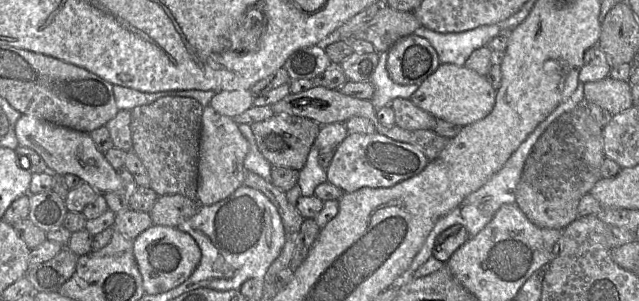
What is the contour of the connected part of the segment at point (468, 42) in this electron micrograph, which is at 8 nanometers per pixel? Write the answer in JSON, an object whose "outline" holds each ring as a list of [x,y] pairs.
{"outline":[[[500,23],[483,25],[459,33],[439,33],[420,26],[415,35],[427,39],[438,54],[441,64],[464,66],[473,51],[487,46],[498,34],[509,34],[501,30]]]}

